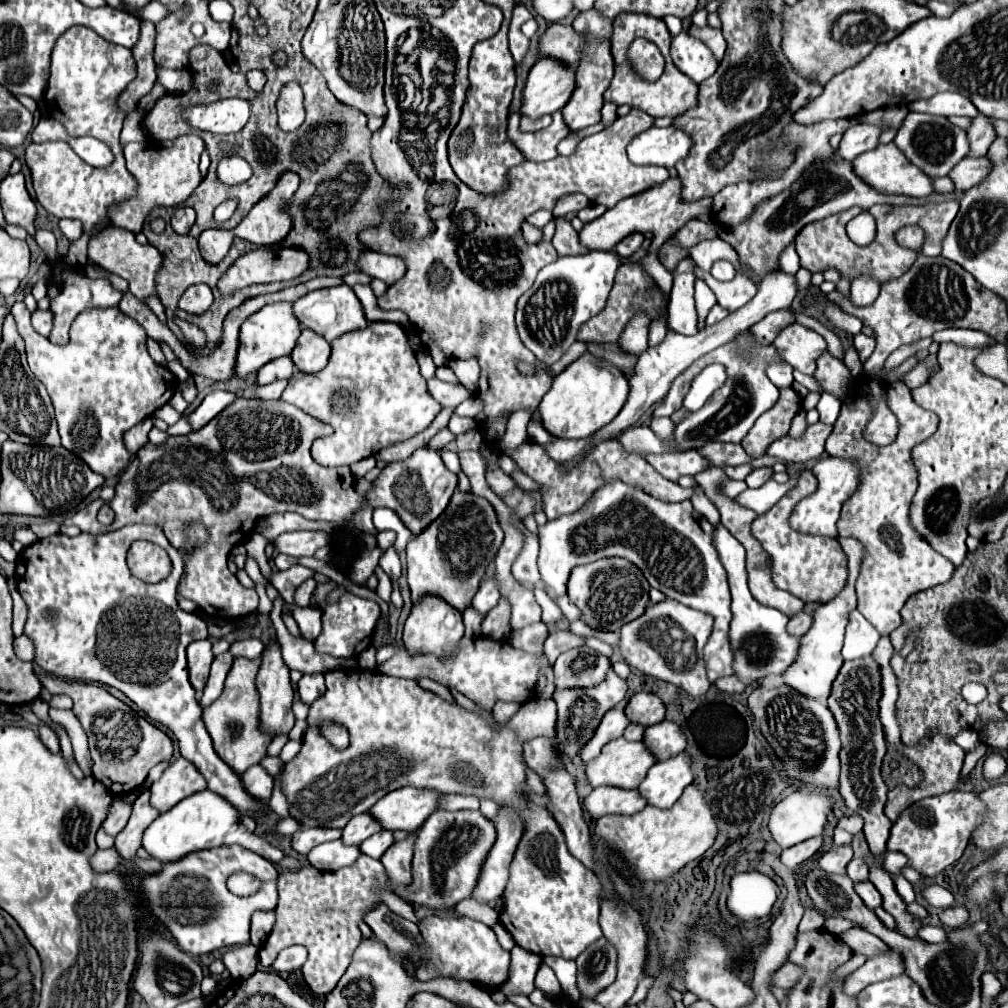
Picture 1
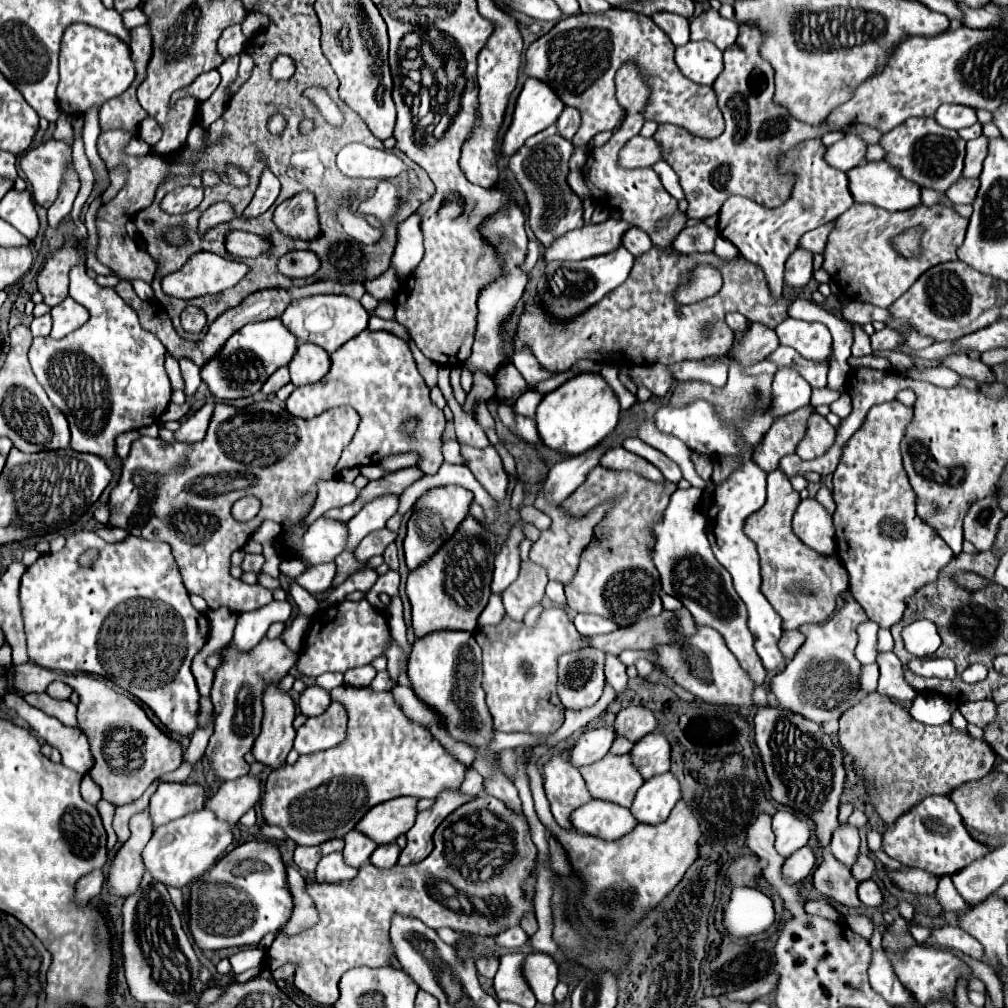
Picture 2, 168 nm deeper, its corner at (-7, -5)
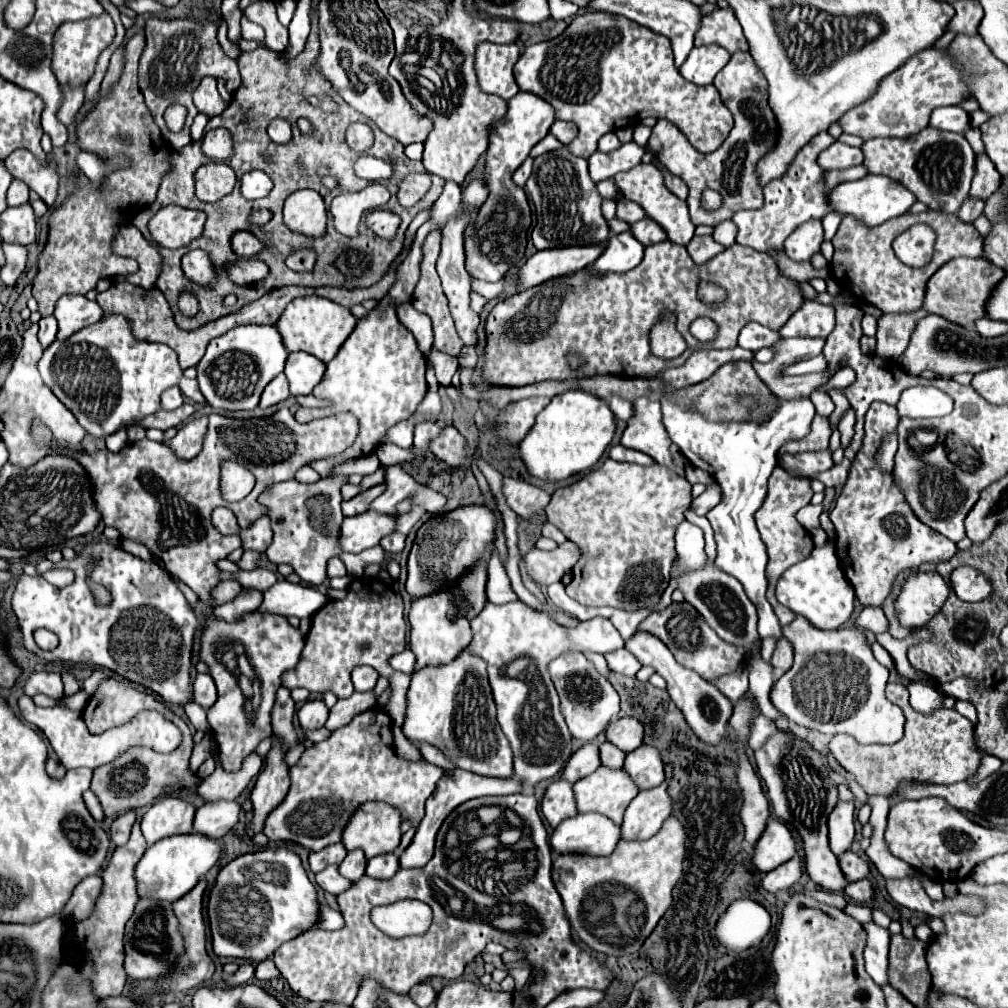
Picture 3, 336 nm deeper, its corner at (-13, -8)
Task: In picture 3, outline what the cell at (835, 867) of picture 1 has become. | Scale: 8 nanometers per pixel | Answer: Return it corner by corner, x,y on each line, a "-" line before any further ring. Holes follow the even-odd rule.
838,800
828,816
828,838
834,854
842,854
854,840
854,802

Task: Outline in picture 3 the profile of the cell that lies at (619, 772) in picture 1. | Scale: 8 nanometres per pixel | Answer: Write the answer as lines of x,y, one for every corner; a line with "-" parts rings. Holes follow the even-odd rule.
600,766
590,776
574,784
574,800
578,812
598,812
614,824
622,824
622,816
630,800
638,794
632,778
620,770
606,770

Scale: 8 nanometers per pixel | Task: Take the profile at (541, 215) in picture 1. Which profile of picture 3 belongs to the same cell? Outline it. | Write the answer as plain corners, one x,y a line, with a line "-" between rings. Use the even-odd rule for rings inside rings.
472,280
472,290
474,290
476,294
484,296
486,300
490,300
490,298
494,298
494,296
502,290
502,284
504,284
504,280
496,282
496,284
488,284
488,282
480,282
480,280

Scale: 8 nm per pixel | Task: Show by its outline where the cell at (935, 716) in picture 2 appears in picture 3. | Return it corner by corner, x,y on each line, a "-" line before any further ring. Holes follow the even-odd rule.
908,682
908,692
910,692
910,704
916,706
918,712
930,714
938,708
942,708
942,694
938,688
920,684
920,682

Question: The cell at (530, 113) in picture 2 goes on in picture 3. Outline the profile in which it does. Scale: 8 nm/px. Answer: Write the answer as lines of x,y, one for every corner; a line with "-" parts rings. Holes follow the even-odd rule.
518,92
514,98
508,100
504,118
492,128
488,136
486,164
482,176
490,194
484,206
478,210
476,222
472,222
464,230
466,270
472,278
498,282
512,266
518,264
518,254
520,260
524,258
531,208
524,190
512,182
512,174
528,158
530,150
548,134
552,122
554,122
554,108
548,102
542,102
542,98
534,98
534,94
-
468,238
472,242
468,242

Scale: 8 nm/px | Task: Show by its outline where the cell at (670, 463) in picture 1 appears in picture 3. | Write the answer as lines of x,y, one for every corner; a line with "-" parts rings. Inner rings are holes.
642,396
642,398
634,400
632,410
634,410
634,414
628,420
628,426
622,434
622,446
640,450
640,452
652,456
658,464
668,466
676,474
684,476
684,470
674,466
674,462
670,458
668,446
672,442
670,442
670,438
666,434
666,428
662,424
660,404

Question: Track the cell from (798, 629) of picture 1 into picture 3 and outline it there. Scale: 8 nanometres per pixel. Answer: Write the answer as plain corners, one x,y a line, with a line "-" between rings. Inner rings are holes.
778,640
776,650
774,650
774,654
772,654
772,660
770,660
770,664
772,664
774,670
774,682
778,680
786,670
790,670
792,658
794,658
794,654
792,654
790,642

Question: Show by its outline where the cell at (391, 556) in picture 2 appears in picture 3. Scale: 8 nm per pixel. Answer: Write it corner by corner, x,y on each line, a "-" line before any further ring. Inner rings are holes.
394,532
394,534
386,536
386,538
382,538
380,546
382,546
386,552
394,552
394,554
398,554
398,552
402,552
402,548
404,548
404,538
406,538
404,534

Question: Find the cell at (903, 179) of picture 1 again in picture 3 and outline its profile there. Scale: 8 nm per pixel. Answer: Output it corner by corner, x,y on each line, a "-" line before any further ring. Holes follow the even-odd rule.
874,174
854,180
854,182
838,184
834,190
828,192
828,204
832,206
834,212
838,212
842,216
854,216
856,220
860,220
866,226
878,226
894,216
902,216
904,212
908,212
908,208
914,202
916,202
916,198
910,196
908,190
900,182
892,182
886,176
874,176

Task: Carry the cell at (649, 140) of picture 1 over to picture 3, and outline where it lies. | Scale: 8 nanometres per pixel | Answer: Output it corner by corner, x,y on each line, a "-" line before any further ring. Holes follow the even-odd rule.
636,142
622,144
618,150
612,150
612,152
600,152
600,150
596,150
588,158
590,178
594,182
608,180
608,178
612,178
618,172
626,172
626,170
634,168
636,164
640,164
642,156
644,156
644,148
638,146

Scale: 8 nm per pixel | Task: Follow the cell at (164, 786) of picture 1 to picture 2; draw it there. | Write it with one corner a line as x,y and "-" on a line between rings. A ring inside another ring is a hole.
160,783
150,799
150,815
154,827
166,825
186,813
198,811
206,801
206,791
198,783

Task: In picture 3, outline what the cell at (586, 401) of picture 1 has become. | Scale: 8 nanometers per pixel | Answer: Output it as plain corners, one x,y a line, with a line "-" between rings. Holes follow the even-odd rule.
568,390
560,396
554,396
550,404
536,416
534,426
520,442
520,458
534,478
560,482
572,474
590,470
612,442
614,430
614,414
606,402
586,394
584,390

